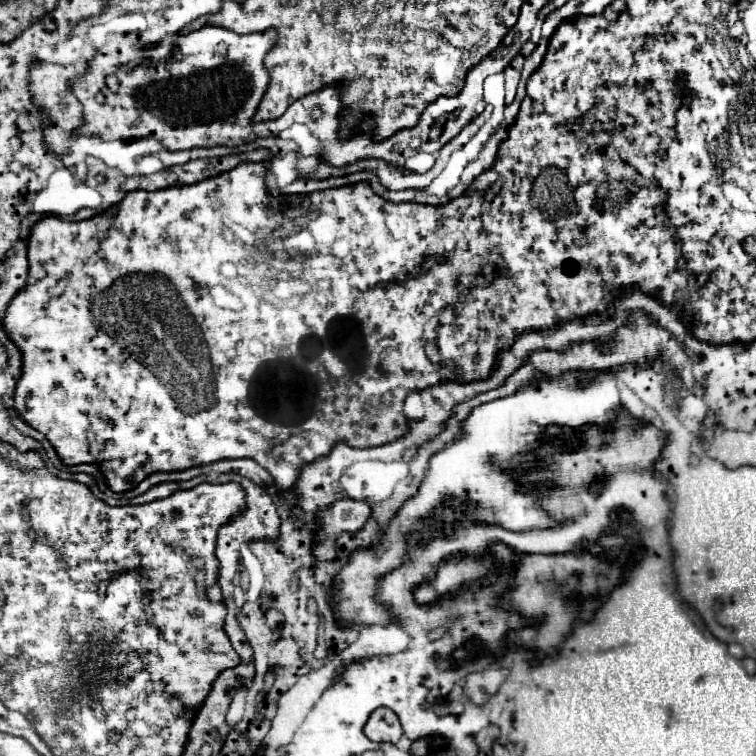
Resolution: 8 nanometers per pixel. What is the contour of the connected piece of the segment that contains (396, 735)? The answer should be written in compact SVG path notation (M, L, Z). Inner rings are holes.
M384 707L372 711L364 725L364 735L372 741L386 741L396 744L403 734L403 730L394 711L388 711Z

